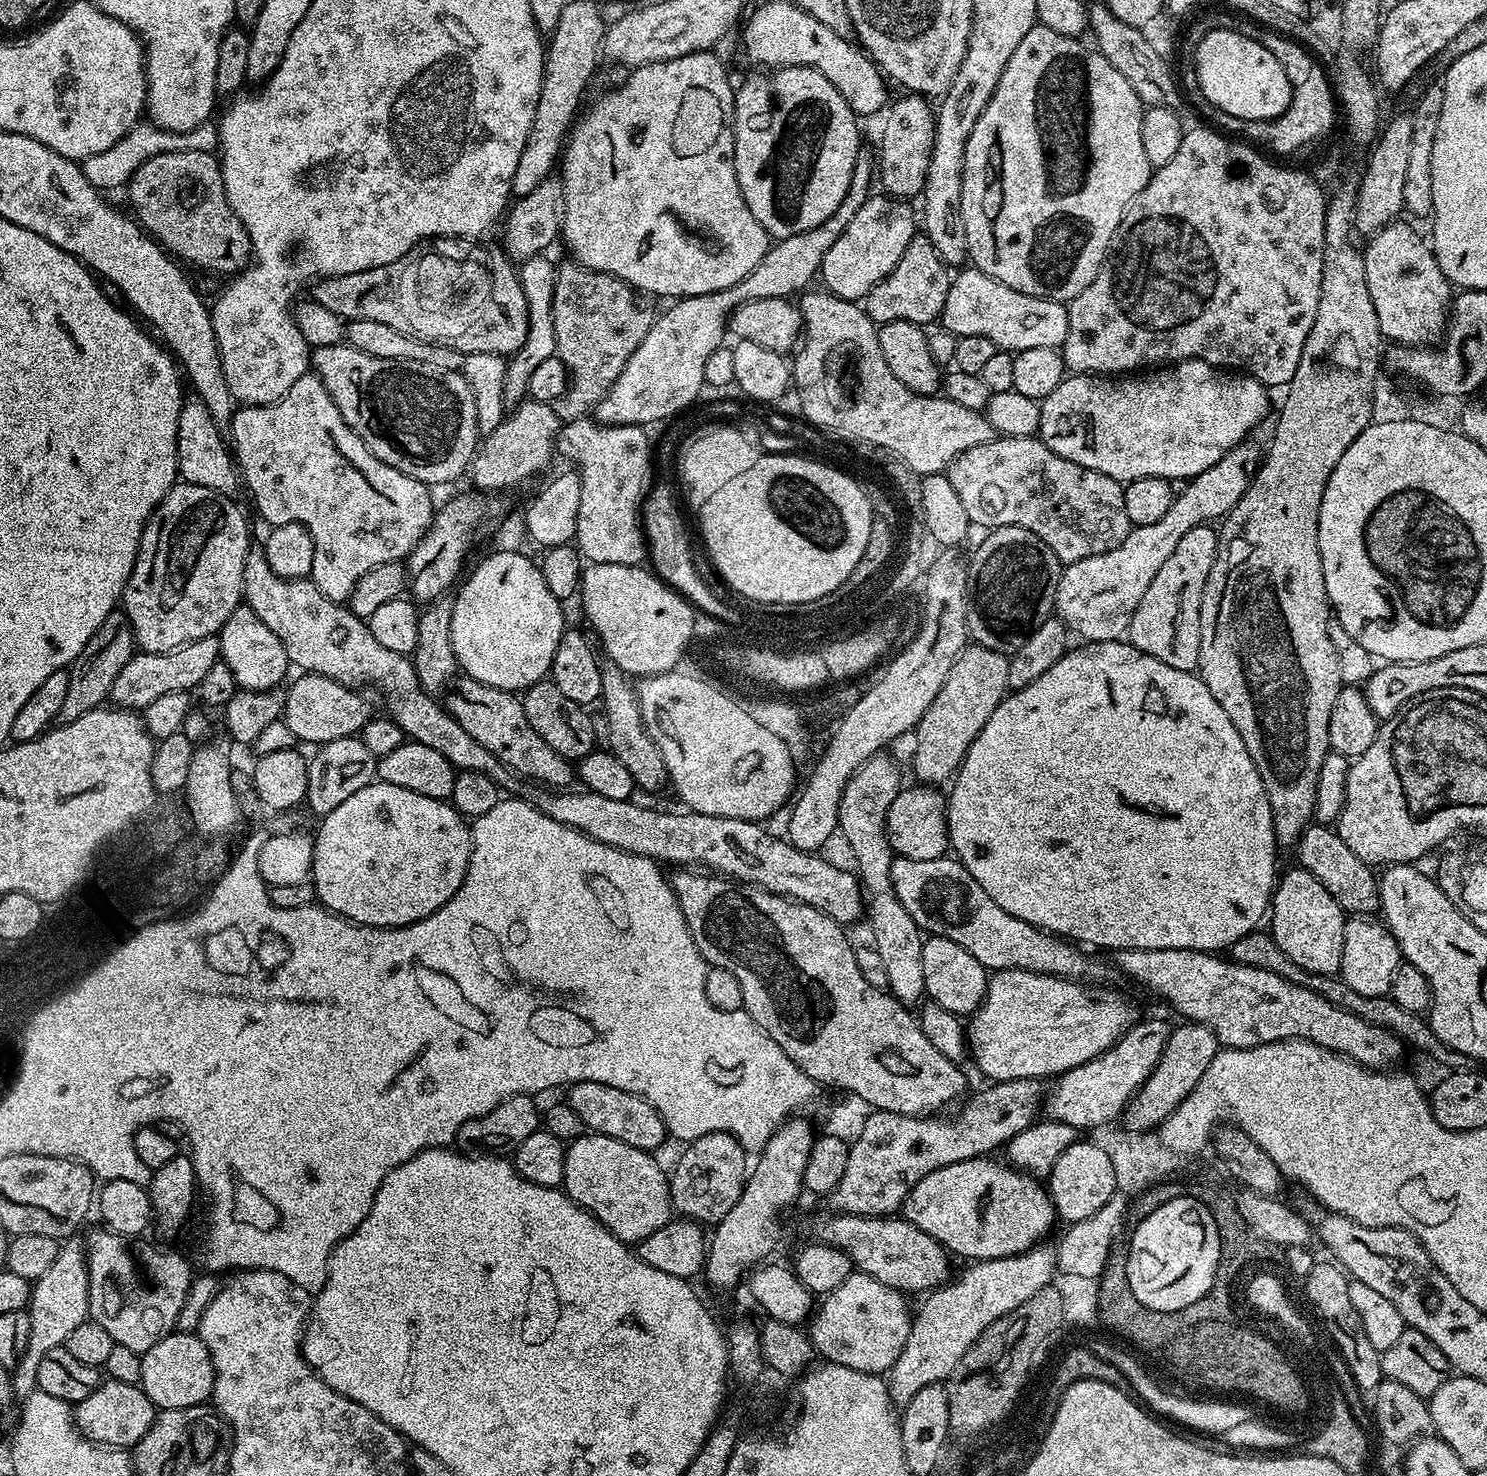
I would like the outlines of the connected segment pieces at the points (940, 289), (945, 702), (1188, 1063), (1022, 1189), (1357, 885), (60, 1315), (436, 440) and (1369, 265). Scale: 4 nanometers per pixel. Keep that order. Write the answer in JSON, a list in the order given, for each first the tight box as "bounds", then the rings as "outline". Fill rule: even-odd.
[{"bounds":[862,234,950,326],"outline":[[[917,234],[910,246],[906,246],[906,254],[898,258],[898,266],[882,278],[862,298],[862,307],[873,324],[879,326],[886,322],[910,322],[921,326],[932,326],[939,321],[942,310],[946,306],[946,294],[950,283],[950,268],[942,257],[934,250],[930,238]]]},{"bounds":[912,642,1009,786],"outline":[[[975,642],[957,654],[954,666],[950,666],[950,674],[946,674],[946,682],[942,682],[942,690],[938,690],[938,698],[930,702],[930,710],[922,714],[914,729],[916,749],[912,752],[912,772],[920,779],[917,781],[928,786],[940,786],[943,780],[951,781],[959,773],[968,747],[974,738],[978,738],[990,714],[994,714],[1009,691],[1008,661],[1005,653]]]},{"bounds":[1122,1022,1221,1132],"outline":[[[1184,1022],[1181,1025],[1181,1028],[1172,1028],[1162,1058],[1154,1066],[1140,1091],[1125,1106],[1122,1113],[1125,1129],[1136,1132],[1155,1129],[1171,1112],[1176,1111],[1179,1104],[1184,1103],[1185,1098],[1191,1096],[1202,1074],[1210,1070],[1210,1062],[1214,1062],[1217,1052],[1221,1051],[1220,1040],[1205,1024]]]},{"bounds":[903,1159,1058,1262],"outline":[[[992,1159],[954,1162],[926,1174],[904,1199],[903,1219],[930,1234],[953,1257],[969,1256],[972,1262],[1017,1256],[1037,1247],[1058,1220],[1047,1187],[1035,1175]]]},{"bounds":[1294,822,1380,918],"outline":[[[1319,822],[1309,824],[1294,846],[1295,852],[1300,859],[1297,860],[1299,867],[1314,874],[1314,878],[1318,878],[1318,882],[1330,890],[1330,898],[1334,898],[1345,913],[1356,918],[1368,918],[1380,912],[1380,885],[1373,865],[1362,862],[1362,858],[1358,858],[1358,854],[1354,854],[1354,850],[1342,842],[1335,827]]]},{"bounds":[10,1238,89,1398],"outline":[[[68,1238],[61,1243],[58,1258],[54,1258],[54,1266],[50,1266],[50,1270],[46,1270],[46,1274],[42,1274],[42,1278],[31,1285],[26,1311],[30,1318],[30,1342],[10,1372],[12,1391],[20,1398],[37,1391],[36,1375],[45,1354],[63,1346],[71,1332],[89,1319],[88,1258],[85,1245],[80,1245],[76,1238]]]},{"bounds":[310,342,482,486],"outline":[[[347,342],[315,349],[311,353],[310,364],[326,386],[330,398],[334,398],[346,426],[362,438],[374,458],[429,486],[448,484],[469,471],[482,433],[476,417],[474,394],[463,371],[435,368],[413,360],[374,358]]]},{"bounds":[1363,218,1454,346],"outline":[[[1397,218],[1384,224],[1378,231],[1367,237],[1368,245],[1363,245],[1366,266],[1366,286],[1370,290],[1370,302],[1374,302],[1374,314],[1378,314],[1381,337],[1404,346],[1428,346],[1441,339],[1446,327],[1446,313],[1454,296],[1453,285],[1442,274],[1432,253],[1429,241],[1424,240],[1404,221]]]}]

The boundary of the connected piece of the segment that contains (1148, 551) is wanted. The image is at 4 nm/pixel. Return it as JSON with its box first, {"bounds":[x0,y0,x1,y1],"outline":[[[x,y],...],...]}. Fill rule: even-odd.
{"bounds":[1054,442,1258,642],"outline":[[[1252,442],[1237,445],[1236,448],[1230,449],[1214,466],[1210,466],[1210,470],[1191,477],[1183,485],[1184,493],[1181,496],[1179,493],[1173,499],[1170,510],[1166,510],[1166,515],[1161,520],[1150,522],[1150,526],[1133,527],[1127,538],[1114,550],[1106,550],[1106,554],[1094,554],[1090,558],[1082,558],[1078,562],[1067,565],[1060,573],[1054,612],[1059,620],[1068,627],[1069,633],[1076,635],[1077,632],[1083,639],[1081,641],[1084,642],[1121,639],[1127,633],[1130,622],[1134,618],[1134,610],[1138,610],[1138,602],[1142,602],[1142,594],[1146,594],[1146,589],[1150,586],[1154,574],[1158,574],[1158,570],[1162,570],[1166,558],[1170,558],[1170,554],[1174,554],[1174,546],[1178,546],[1178,542],[1182,542],[1182,534],[1186,534],[1186,530],[1194,530],[1199,524],[1216,522],[1227,516],[1228,511],[1235,506],[1238,498],[1242,498],[1242,494],[1247,490],[1250,473],[1257,460],[1258,452],[1256,456],[1256,448]]]}

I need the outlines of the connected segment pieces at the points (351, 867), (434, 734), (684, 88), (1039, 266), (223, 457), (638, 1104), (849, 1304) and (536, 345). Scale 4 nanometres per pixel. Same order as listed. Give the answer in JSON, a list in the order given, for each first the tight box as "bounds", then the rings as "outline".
[{"bounds":[310,782,472,928],"outline":[[[373,782],[362,790],[350,794],[350,798],[346,798],[346,802],[334,806],[334,810],[325,814],[319,823],[320,829],[314,832],[312,871],[310,873],[311,882],[316,887],[317,901],[329,912],[337,912],[347,920],[353,920],[355,924],[366,924],[371,928],[405,928],[407,924],[413,924],[434,914],[434,910],[438,910],[443,904],[450,902],[450,898],[462,886],[472,853],[472,830],[469,821],[461,816],[448,800],[426,798],[426,794],[418,794],[414,790],[406,790],[402,786]]]},{"bounds":[244,546,514,790],"outline":[[[252,546],[248,549],[244,571],[244,600],[247,607],[252,608],[254,614],[258,614],[258,618],[262,618],[262,622],[266,622],[270,630],[274,630],[274,634],[278,634],[278,642],[282,642],[286,650],[289,665],[296,667],[297,664],[301,673],[316,672],[353,690],[377,688],[384,695],[384,704],[388,707],[385,708],[387,715],[403,730],[409,741],[430,746],[430,750],[438,750],[438,754],[442,754],[446,762],[450,762],[453,768],[461,772],[486,774],[486,778],[490,778],[504,790],[511,786],[512,780],[514,781],[513,773],[490,750],[486,750],[486,746],[474,742],[474,738],[470,738],[470,734],[466,734],[466,730],[458,726],[458,722],[448,713],[443,703],[437,702],[425,692],[418,682],[418,674],[411,659],[405,653],[386,650],[386,646],[380,645],[374,639],[374,634],[370,634],[367,623],[361,617],[355,616],[344,604],[335,604],[333,600],[326,598],[326,594],[318,590],[311,578],[288,580],[274,574],[264,557],[263,547]]]},{"bounds":[558,51,770,298],"outline":[[[702,51],[686,54],[685,57],[670,58],[667,61],[654,61],[633,67],[628,77],[621,82],[620,88],[612,88],[604,92],[592,105],[585,107],[573,123],[568,139],[558,165],[558,179],[564,185],[564,222],[562,225],[562,244],[568,247],[573,261],[595,272],[605,272],[625,280],[633,289],[641,293],[653,292],[656,296],[672,296],[668,298],[683,298],[686,296],[705,296],[718,290],[726,290],[758,262],[762,262],[770,247],[768,232],[750,214],[750,206],[742,198],[742,190],[738,186],[736,167],[734,166],[734,146],[736,135],[732,129],[732,111],[736,105],[734,84],[728,81],[728,72],[724,69],[723,59],[715,51]]]},{"bounds":[962,23,1153,302],"outline":[[[1036,23],[1018,47],[1010,54],[1010,62],[1006,62],[1006,70],[1002,70],[1002,78],[998,78],[998,86],[986,102],[986,110],[982,110],[982,118],[974,122],[974,131],[970,133],[970,142],[966,142],[964,169],[962,170],[962,226],[966,226],[966,256],[979,270],[990,278],[1010,286],[1010,290],[1018,290],[1022,294],[1041,296],[1047,300],[1067,302],[1072,300],[1098,274],[1112,244],[1114,234],[1122,222],[1124,212],[1132,205],[1132,199],[1146,186],[1153,174],[1153,166],[1146,158],[1142,147],[1142,114],[1145,105],[1140,103],[1138,94],[1134,94],[1134,86],[1106,62],[1106,58],[1095,47],[1088,48],[1075,36],[1058,34],[1058,30],[1050,30],[1050,26]]]},{"bounds":[178,398,242,494],"outline":[[[195,398],[185,399],[184,409],[180,415],[178,458],[178,476],[185,484],[206,486],[210,490],[232,494],[235,493],[236,484],[238,488],[241,483],[242,477],[225,433],[220,432],[214,424],[214,418],[210,418],[210,410],[206,410],[206,406]]]},{"bounds":[566,1082,666,1152],"outline":[[[578,1082],[571,1085],[567,1092],[566,1103],[574,1110],[574,1114],[578,1114],[578,1118],[582,1118],[589,1133],[618,1138],[618,1142],[626,1142],[626,1146],[640,1148],[643,1152],[656,1150],[666,1140],[660,1113],[638,1094],[630,1094],[626,1090],[618,1090],[618,1086],[606,1086],[602,1082]]]},{"bounds":[806,1270,913,1374],"outline":[[[853,1270],[846,1282],[823,1300],[824,1305],[813,1311],[806,1328],[817,1357],[855,1372],[884,1374],[892,1369],[912,1329],[913,1313],[910,1308],[908,1312],[905,1293],[870,1278],[870,1274]]]},{"bounds":[502,255,556,406],"outline":[[[547,255],[531,256],[519,265],[518,275],[522,294],[526,294],[526,306],[528,307],[528,337],[526,342],[508,360],[506,366],[506,378],[502,386],[505,405],[517,406],[525,403],[528,396],[528,383],[530,374],[539,366],[546,362],[546,358],[556,355],[556,339],[554,338],[554,318],[552,317],[552,295],[556,285],[555,263],[548,261]]]}]

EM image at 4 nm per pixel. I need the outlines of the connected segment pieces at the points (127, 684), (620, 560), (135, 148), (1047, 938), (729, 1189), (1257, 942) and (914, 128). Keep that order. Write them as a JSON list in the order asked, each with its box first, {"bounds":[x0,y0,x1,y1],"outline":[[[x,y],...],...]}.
[{"bounds":[112,636,220,710],"outline":[[[207,636],[198,642],[190,642],[186,646],[174,649],[173,652],[141,652],[122,666],[122,674],[114,678],[112,695],[113,705],[129,710],[143,710],[150,706],[162,694],[174,694],[175,692],[191,693],[199,689],[202,678],[220,660],[220,641],[216,636]]]},{"bounds":[558,418,653,565],"outline":[[[590,418],[567,421],[558,435],[558,452],[573,460],[580,474],[578,526],[574,543],[588,564],[643,565],[646,560],[641,505],[653,483],[653,449],[638,424],[602,424]]]},{"bounds":[82,122,220,190],"outline":[[[151,122],[136,124],[110,150],[102,150],[102,154],[90,154],[90,158],[82,161],[82,167],[86,178],[95,188],[107,190],[107,188],[123,189],[128,179],[145,164],[150,162],[158,154],[170,154],[171,152],[185,152],[186,150],[202,150],[215,153],[220,147],[220,129],[215,123],[209,122],[198,126],[194,130],[185,132],[171,132],[165,128],[157,128]]]},{"bounds":[890,855,1104,981],"outline":[[[951,855],[925,860],[896,856],[890,866],[890,878],[894,894],[920,929],[934,936],[944,936],[950,942],[958,942],[962,950],[978,958],[985,970],[1025,968],[1051,976],[1103,981],[1100,980],[1104,976],[1103,966],[1095,964],[1084,953],[1087,951],[1083,947],[1022,922],[1022,918],[1014,918],[1014,914],[1006,914],[1006,910],[1002,910],[1002,906],[998,906],[982,886],[978,886],[968,865]]]},{"bounds":[668,1132,750,1226],"outline":[[[729,1132],[706,1134],[691,1141],[680,1156],[676,1169],[671,1169],[668,1189],[672,1207],[683,1219],[695,1220],[701,1226],[720,1223],[744,1189],[750,1171],[750,1156]]]},{"bounds":[1230,930,1469,1070],"outline":[[[1253,930],[1246,933],[1242,938],[1238,938],[1230,946],[1231,959],[1238,964],[1246,966],[1254,966],[1262,970],[1270,970],[1274,974],[1278,974],[1282,978],[1286,978],[1295,984],[1303,984],[1305,988],[1314,990],[1318,994],[1322,994],[1322,998],[1326,998],[1330,1002],[1334,1002],[1338,1008],[1344,1008],[1348,1012],[1358,1014],[1358,1018],[1362,1018],[1371,1024],[1382,1026],[1386,1030],[1390,1030],[1401,1040],[1412,1044],[1422,1052],[1433,1056],[1440,1064],[1445,1064],[1448,1070],[1464,1070],[1469,1067],[1469,1060],[1462,1054],[1458,1054],[1453,1048],[1447,1048],[1445,1044],[1434,1034],[1432,1025],[1428,1023],[1423,1015],[1411,1012],[1410,1010],[1402,1010],[1402,1006],[1398,1006],[1398,1002],[1392,1000],[1391,995],[1387,996],[1363,996],[1354,990],[1350,990],[1350,986],[1346,986],[1343,980],[1336,976],[1312,976],[1306,970],[1302,970],[1302,966],[1294,966],[1294,962],[1290,962],[1290,958],[1286,958],[1286,954],[1282,954],[1282,950],[1272,940],[1271,935],[1267,931]]]},{"bounds":[878,94,936,198],"outline":[[[904,94],[901,100],[893,99],[883,113],[884,125],[880,128],[880,156],[878,152],[878,184],[883,191],[893,198],[919,197],[924,190],[926,174],[930,170],[930,154],[934,146],[936,133],[936,114],[929,97],[917,94]]]}]

